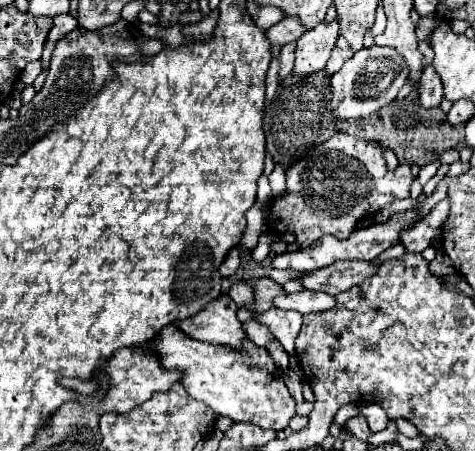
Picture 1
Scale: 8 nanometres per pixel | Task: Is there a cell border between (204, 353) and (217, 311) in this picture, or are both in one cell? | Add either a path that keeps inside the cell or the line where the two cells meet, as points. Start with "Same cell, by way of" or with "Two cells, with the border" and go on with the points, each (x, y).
Two cells, with the border (175, 323), (180, 330), (183, 330), (192, 338), (210, 344), (231, 346), (234, 350), (241, 350), (243, 345), (245, 345), (245, 341), (249, 341)

